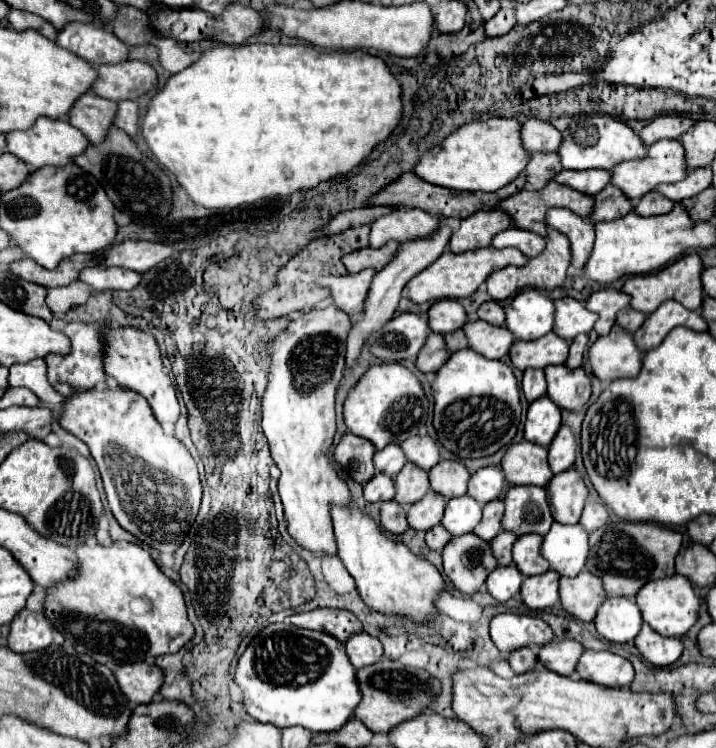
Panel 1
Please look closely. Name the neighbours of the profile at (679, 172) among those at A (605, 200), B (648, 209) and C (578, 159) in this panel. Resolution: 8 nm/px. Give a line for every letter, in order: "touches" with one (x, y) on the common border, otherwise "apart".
A: touches (622, 192)
B: touches (644, 195)
C: touches (631, 159)

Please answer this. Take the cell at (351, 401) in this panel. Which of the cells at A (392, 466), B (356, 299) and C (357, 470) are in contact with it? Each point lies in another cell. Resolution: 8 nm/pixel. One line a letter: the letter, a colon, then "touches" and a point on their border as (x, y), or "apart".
A: touches (387, 445)
B: apart
C: touches (363, 437)

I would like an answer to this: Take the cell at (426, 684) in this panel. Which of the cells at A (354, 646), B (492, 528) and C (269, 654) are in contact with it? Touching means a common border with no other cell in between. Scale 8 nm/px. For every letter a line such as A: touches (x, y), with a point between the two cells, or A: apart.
A: touches (367, 665)
B: apart
C: touches (360, 692)

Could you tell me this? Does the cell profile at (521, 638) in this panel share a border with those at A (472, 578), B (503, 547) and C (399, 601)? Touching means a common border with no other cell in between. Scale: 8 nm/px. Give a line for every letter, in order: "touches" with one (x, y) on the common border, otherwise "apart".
A: apart
B: apart
C: apart

